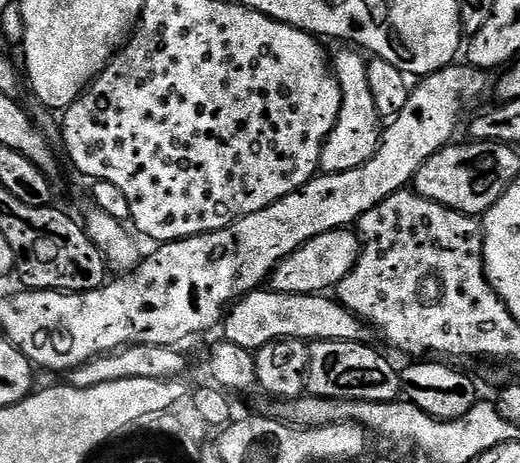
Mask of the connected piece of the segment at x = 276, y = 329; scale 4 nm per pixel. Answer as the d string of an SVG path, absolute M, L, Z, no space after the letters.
M260 288L243 295L228 309L222 323L222 337L252 352L282 338L301 338L311 342L345 340L370 343L372 327L359 315L345 308L334 297L318 294L278 294L270 288Z

